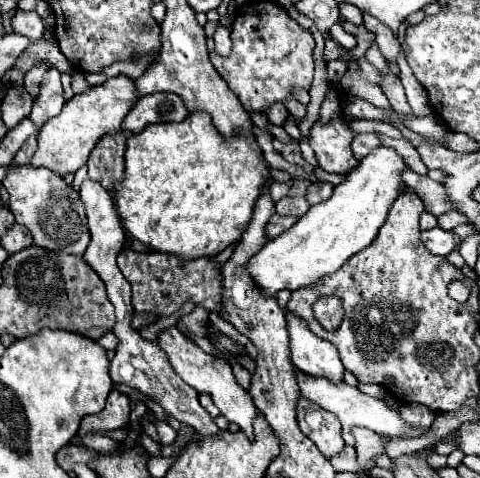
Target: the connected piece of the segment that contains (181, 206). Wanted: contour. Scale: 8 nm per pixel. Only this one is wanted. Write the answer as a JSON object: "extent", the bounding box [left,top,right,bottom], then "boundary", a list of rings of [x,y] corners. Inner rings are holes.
{"extent":[115,111,269,261],"boundary":[[[195,111],[191,113],[185,121],[181,123],[157,123],[157,125],[151,125],[151,127],[145,127],[141,133],[135,133],[127,139],[127,149],[125,149],[125,175],[121,179],[121,183],[115,185],[115,207],[117,207],[117,213],[119,213],[119,219],[125,227],[125,231],[135,237],[137,241],[145,243],[147,247],[151,247],[153,251],[159,251],[159,253],[167,253],[167,255],[177,255],[181,261],[191,261],[191,259],[199,259],[199,257],[211,257],[211,255],[219,255],[227,245],[231,245],[233,241],[239,241],[243,231],[247,229],[249,221],[251,221],[251,213],[253,213],[253,205],[261,193],[261,187],[265,183],[269,175],[269,169],[267,169],[267,163],[263,159],[263,153],[261,153],[261,147],[257,145],[255,137],[251,133],[243,135],[237,133],[231,141],[225,141],[217,129],[213,127],[211,123],[211,117],[207,113],[201,113],[201,111]]]}

